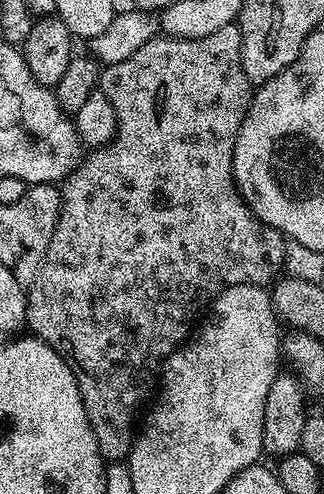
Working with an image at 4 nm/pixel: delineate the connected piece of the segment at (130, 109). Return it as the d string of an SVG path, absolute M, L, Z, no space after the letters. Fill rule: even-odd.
M236 24L228 25L227 27L219 27L219 31L215 31L212 35L207 35L203 39L178 39L178 37L158 35L154 37L153 40L143 43L143 47L139 47L139 51L135 51L135 55L130 55L129 58L123 59L123 63L104 66L103 72L99 77L99 89L100 92L107 95L111 107L115 107L115 115L117 116L117 134L113 136L113 139L109 144L101 149L94 149L86 152L81 164L65 178L63 184L60 186L61 214L55 223L55 231L51 235L51 243L47 247L43 263L35 275L33 284L28 286L27 289L27 325L28 328L33 328L30 329L32 336L47 342L47 344L50 345L50 347L53 348L63 360L65 360L67 367L75 375L77 386L79 387L81 398L83 399L83 407L87 411L87 419L91 423L91 431L95 435L97 446L99 447L102 457L109 463L121 463L128 458L129 449L133 445L135 436L135 425L133 429L133 420L137 417L137 408L144 403L145 396L149 393L149 388L151 388L152 385L154 388L154 378L158 376L159 370L165 364L165 360L167 360L167 358L179 348L182 342L190 336L191 330L194 328L195 322L198 320L197 308L199 308L200 305L202 305L202 307L208 306L214 297L217 297L224 291L224 289L229 288L231 285L247 285L256 282L258 280L257 276L259 276L261 272L271 272L272 269L280 263L281 257L277 254L277 240L279 240L277 230L268 227L263 228L261 222L249 212L249 206L242 201L241 195L237 192L237 187L233 180L233 148L237 142L237 132L243 123L245 113L249 110L249 102L251 100L251 83L243 71L243 63L241 62L241 31Z

